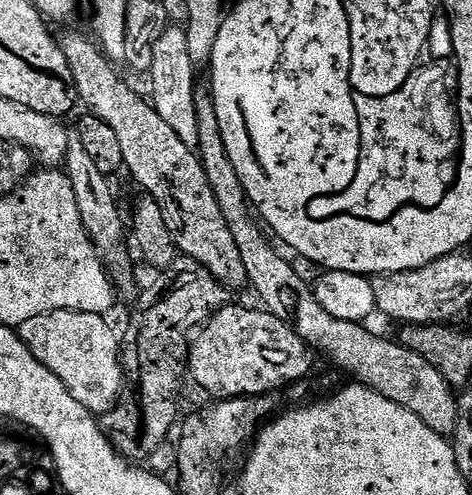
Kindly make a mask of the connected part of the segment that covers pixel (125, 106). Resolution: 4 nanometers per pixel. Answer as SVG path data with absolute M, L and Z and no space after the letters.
M68 31L64 39L62 35L59 40L66 61L70 61L79 102L83 106L85 103L95 118L106 121L106 125L114 129L115 150L118 155L120 151L129 173L144 186L143 190L162 205L162 217L166 217L166 226L170 229L170 237L174 237L177 252L210 269L223 287L243 288L248 282L246 265L242 265L238 241L234 241L234 233L230 233L226 217L222 217L222 209L218 209L218 197L214 197L214 189L210 189L199 154L182 143L145 96L143 99L138 92L128 88L112 60L89 39L76 31Z

